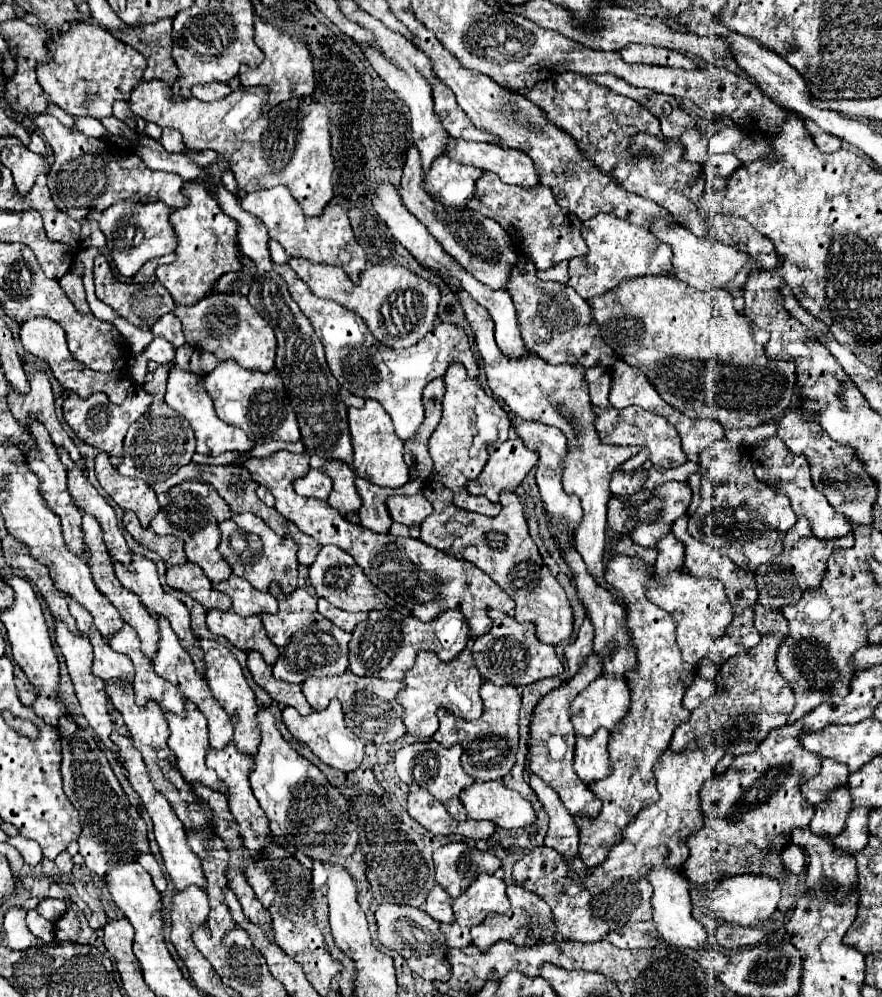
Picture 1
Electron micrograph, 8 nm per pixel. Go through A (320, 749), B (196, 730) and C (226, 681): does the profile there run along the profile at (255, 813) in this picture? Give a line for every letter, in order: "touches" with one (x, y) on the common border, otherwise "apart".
A: apart
B: touches (214, 771)
C: touches (240, 750)

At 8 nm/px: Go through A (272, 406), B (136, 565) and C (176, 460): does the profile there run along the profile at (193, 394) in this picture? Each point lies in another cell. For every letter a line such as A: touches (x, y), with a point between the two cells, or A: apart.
A: touches (220, 418)
B: apart
C: touches (178, 412)

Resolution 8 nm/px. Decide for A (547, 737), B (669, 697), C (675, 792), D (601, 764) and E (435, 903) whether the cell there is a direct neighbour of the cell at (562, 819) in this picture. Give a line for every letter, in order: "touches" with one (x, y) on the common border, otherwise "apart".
A: touches (554, 790)
B: touches (579, 843)
C: touches (569, 861)
D: apart
E: apart

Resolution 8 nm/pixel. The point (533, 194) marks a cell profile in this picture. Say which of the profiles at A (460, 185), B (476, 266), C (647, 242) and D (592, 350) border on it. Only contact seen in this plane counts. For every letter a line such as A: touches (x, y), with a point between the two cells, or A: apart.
A: touches (475, 188)
B: touches (499, 224)
C: touches (584, 241)
D: touches (530, 260)

